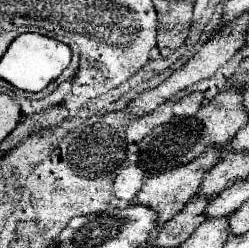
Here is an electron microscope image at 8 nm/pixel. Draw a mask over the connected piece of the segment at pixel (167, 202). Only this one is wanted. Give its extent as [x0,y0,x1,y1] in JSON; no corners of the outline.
[134,149,218,227]

